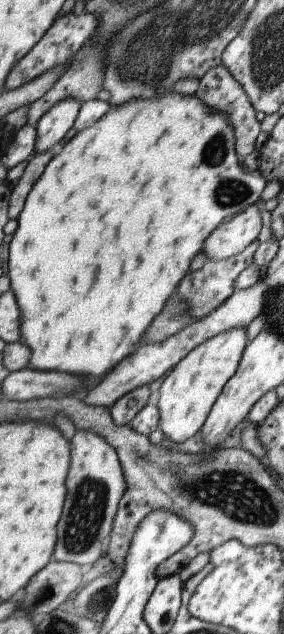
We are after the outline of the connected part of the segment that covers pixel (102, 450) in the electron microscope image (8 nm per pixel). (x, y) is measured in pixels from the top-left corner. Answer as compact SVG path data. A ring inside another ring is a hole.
M77 430L71 444L71 468L65 480L67 496L57 527L54 561L79 564L84 569L95 564L104 552L109 531L117 514L121 496L125 494L125 475L117 450L106 438L91 430Z

